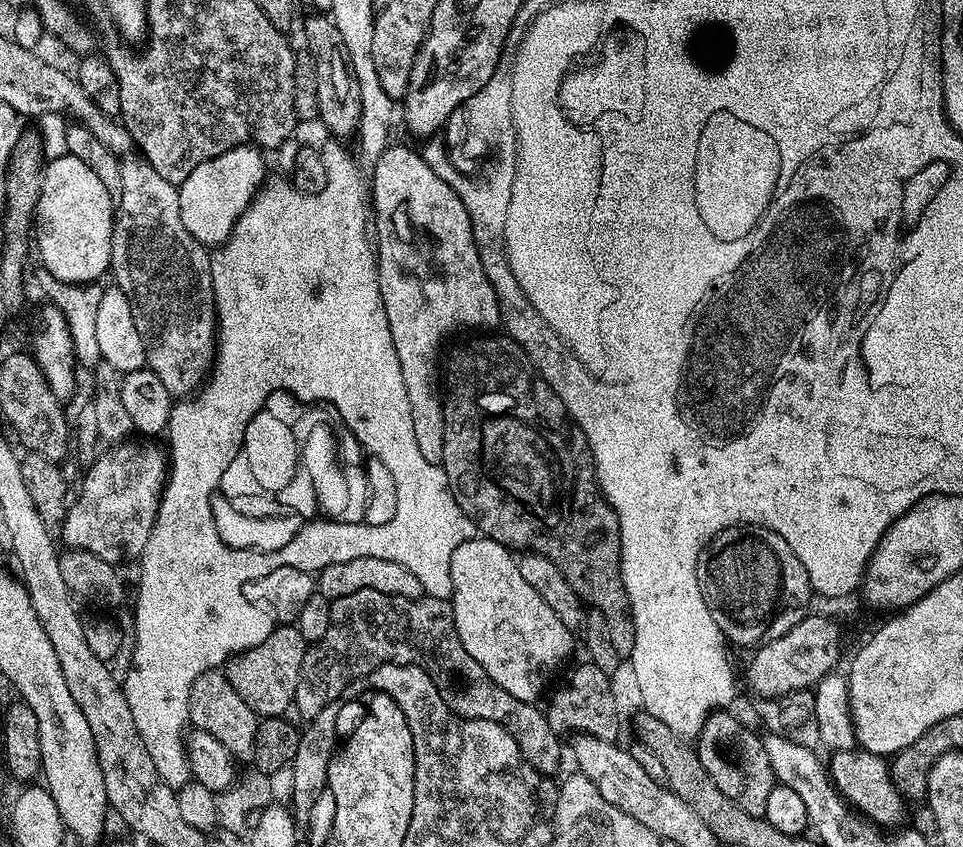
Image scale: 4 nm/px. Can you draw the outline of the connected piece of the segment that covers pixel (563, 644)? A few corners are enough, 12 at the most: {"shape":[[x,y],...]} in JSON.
{"shape":[[497,540],[450,558],[466,654],[536,702],[573,633]]}

